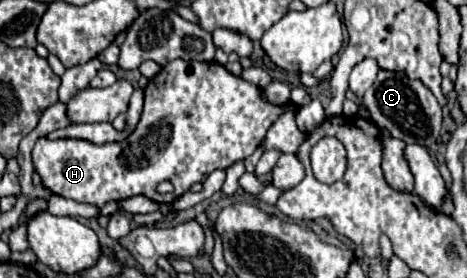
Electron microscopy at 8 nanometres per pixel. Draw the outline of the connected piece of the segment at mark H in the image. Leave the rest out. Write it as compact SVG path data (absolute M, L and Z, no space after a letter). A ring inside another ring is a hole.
M176 60L168 62L168 66L162 66L162 70L148 82L144 88L146 100L144 100L144 112L138 122L138 128L130 134L130 140L124 142L112 142L112 144L92 144L86 140L46 140L40 138L32 150L32 162L36 172L42 176L42 184L50 188L54 194L76 200L76 202L88 202L96 206L104 206L110 200L126 200L132 196L146 196L154 202L174 202L184 192L190 190L192 184L204 182L206 176L216 168L228 168L238 160L248 158L262 142L266 130L272 126L272 122L286 110L296 108L294 104L288 106L274 106L262 98L262 88L234 76L218 62L186 62ZM160 182L172 182L174 192L172 194L160 194L156 188Z

